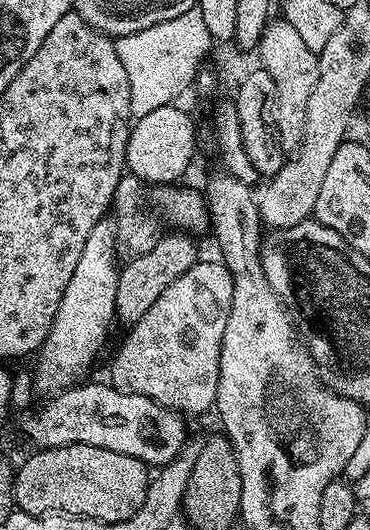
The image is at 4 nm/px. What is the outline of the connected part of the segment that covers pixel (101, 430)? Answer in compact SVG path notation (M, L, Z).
M105 381L89 382L47 397L43 406L36 407L23 420L22 430L35 442L35 447L92 444L96 448L108 448L108 452L136 456L136 460L150 468L167 466L182 451L188 441L187 419L179 411L169 410L148 396L117 390Z

